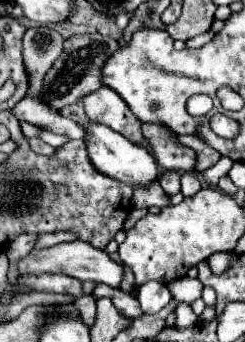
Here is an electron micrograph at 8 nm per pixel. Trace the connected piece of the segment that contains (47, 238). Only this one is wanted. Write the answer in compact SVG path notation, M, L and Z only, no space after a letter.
M55 232L55 234L41 234L39 242L37 242L37 248L51 248L55 244L61 244L61 242L73 242L77 240L75 234L71 232Z

